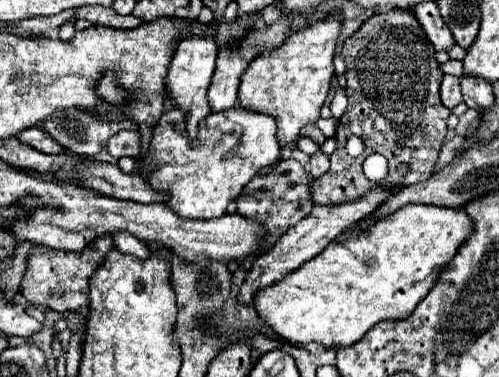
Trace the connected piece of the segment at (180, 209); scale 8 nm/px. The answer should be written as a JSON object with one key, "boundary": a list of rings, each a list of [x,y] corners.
{"boundary":[[[167,108],[159,120],[159,124],[153,130],[151,140],[151,164],[157,166],[157,170],[151,170],[149,154],[143,164],[143,170],[139,170],[143,176],[149,178],[151,186],[159,192],[169,192],[167,206],[181,218],[221,218],[227,212],[227,204],[239,196],[243,186],[267,164],[273,164],[281,158],[281,148],[275,132],[275,120],[271,116],[263,116],[261,112],[247,112],[247,108],[231,108],[227,112],[213,112],[205,120],[199,122],[199,134],[197,140],[191,142],[187,136],[187,128],[183,128],[183,116],[185,112],[175,112],[175,108]]]}

